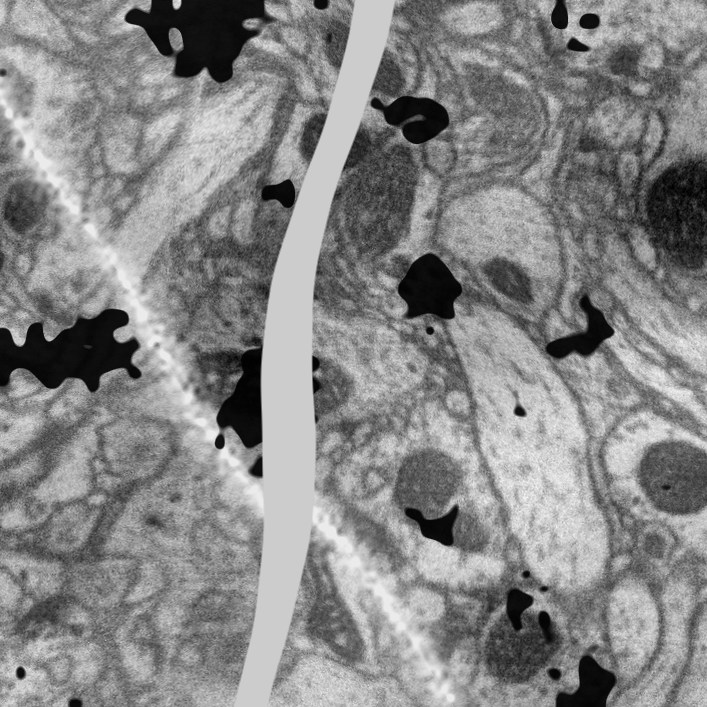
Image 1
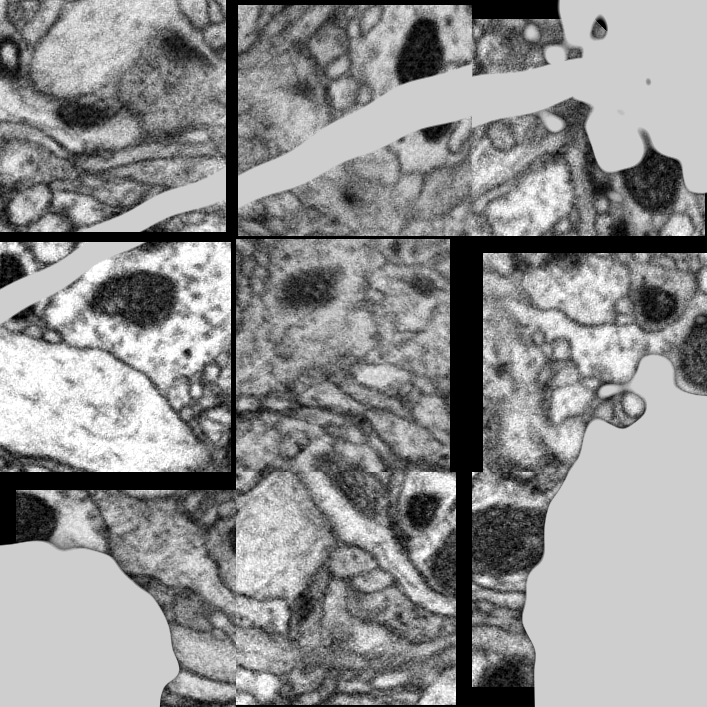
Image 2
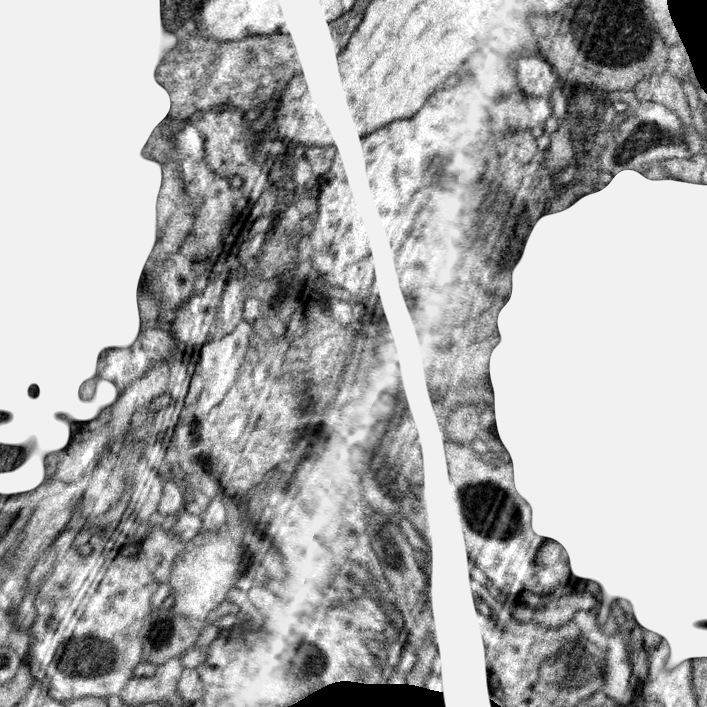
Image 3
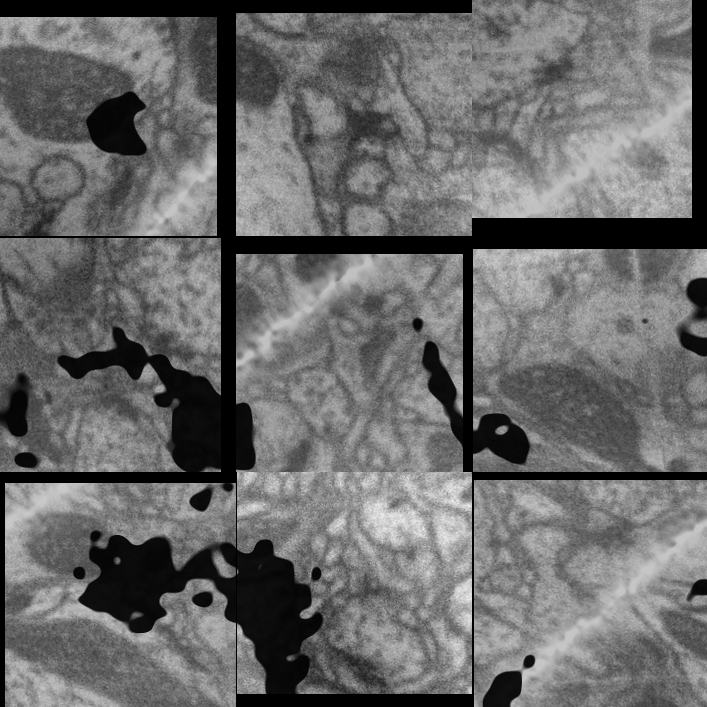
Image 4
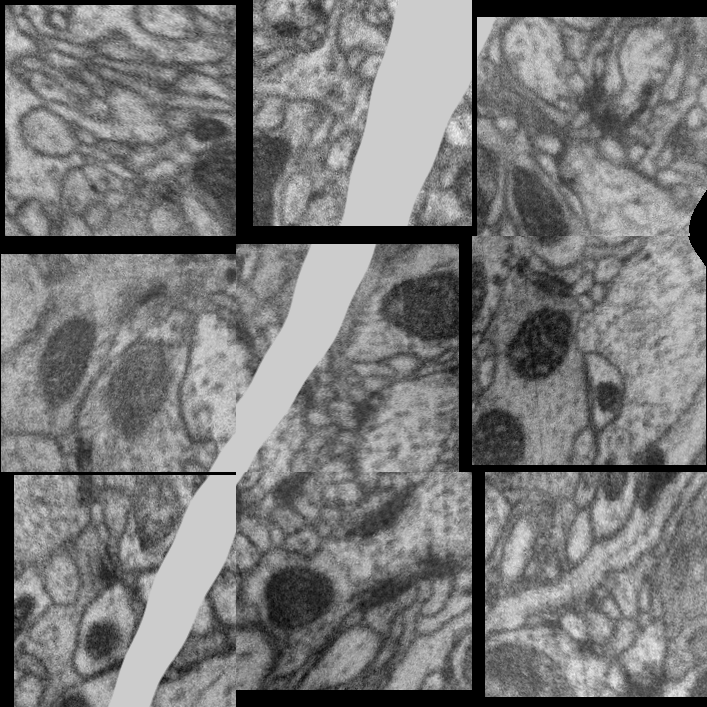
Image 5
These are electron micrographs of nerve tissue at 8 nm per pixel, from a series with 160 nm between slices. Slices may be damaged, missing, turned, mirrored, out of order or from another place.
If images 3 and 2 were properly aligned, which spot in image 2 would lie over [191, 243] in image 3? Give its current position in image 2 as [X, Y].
[286, 451]

